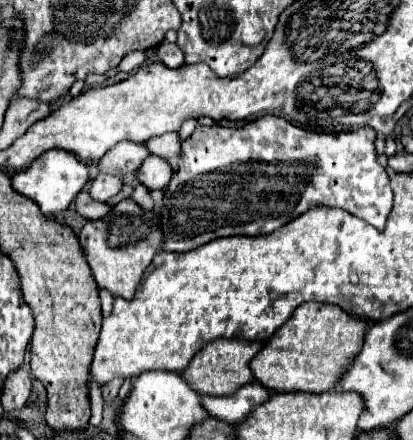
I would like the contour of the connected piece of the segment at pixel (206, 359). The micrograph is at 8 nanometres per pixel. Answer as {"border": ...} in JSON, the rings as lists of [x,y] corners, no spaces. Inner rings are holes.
{"border":[[[217,339],[205,345],[201,353],[195,353],[193,361],[187,365],[187,369],[181,371],[181,377],[197,389],[201,395],[233,395],[239,387],[253,381],[253,375],[249,371],[249,361],[255,357],[255,353],[261,349],[261,343],[257,341],[241,341],[241,339]]]}

